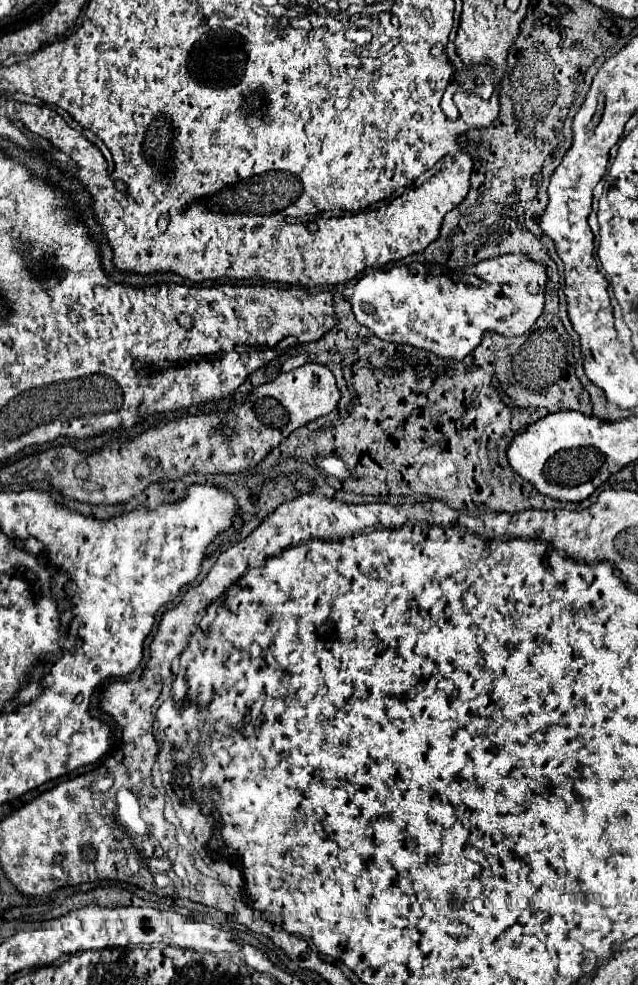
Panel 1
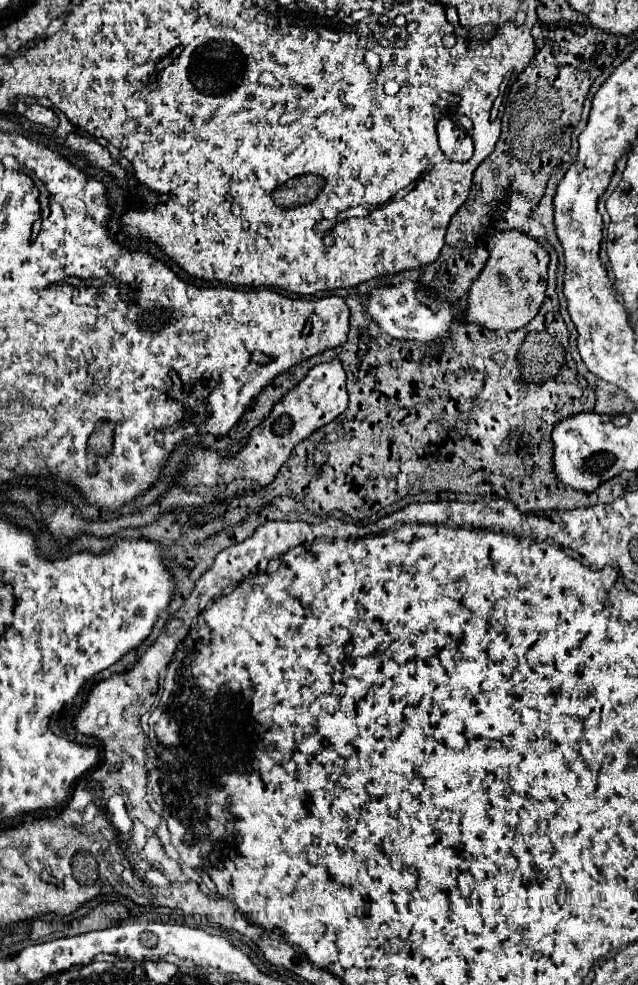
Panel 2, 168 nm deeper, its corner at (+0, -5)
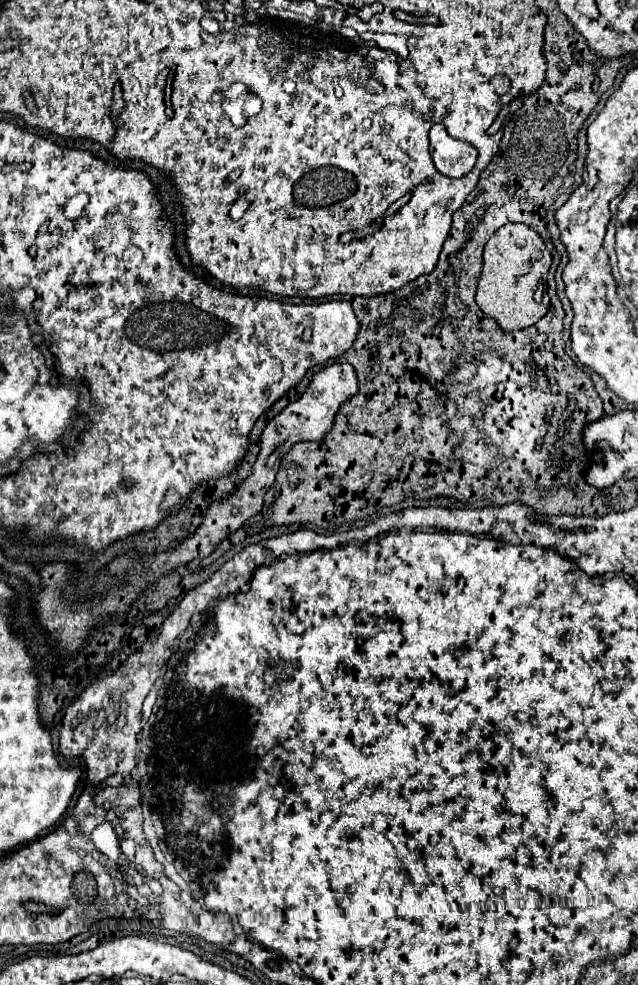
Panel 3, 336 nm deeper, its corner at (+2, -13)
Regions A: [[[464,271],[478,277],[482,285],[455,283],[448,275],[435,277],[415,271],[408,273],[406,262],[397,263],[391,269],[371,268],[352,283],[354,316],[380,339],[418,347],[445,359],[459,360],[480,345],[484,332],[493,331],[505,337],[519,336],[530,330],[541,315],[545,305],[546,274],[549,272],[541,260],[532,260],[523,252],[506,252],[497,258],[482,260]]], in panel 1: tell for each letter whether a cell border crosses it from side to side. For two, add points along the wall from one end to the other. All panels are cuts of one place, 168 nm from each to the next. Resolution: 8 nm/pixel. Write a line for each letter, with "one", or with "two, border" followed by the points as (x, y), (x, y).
A: one

